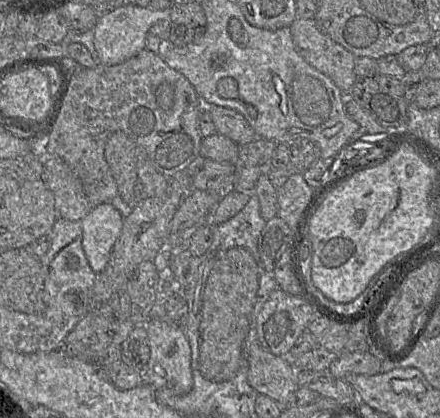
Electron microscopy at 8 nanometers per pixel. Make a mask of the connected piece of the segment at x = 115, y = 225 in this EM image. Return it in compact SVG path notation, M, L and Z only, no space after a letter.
M102 203L92 207L80 222L85 256L92 270L100 273L121 234L124 218L111 203Z

